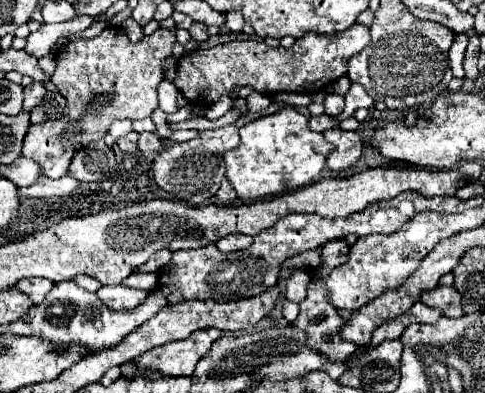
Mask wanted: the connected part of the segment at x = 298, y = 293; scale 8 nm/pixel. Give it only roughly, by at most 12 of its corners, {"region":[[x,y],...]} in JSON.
{"region":[[293,273],[285,297],[301,303],[307,295],[309,273]]}

